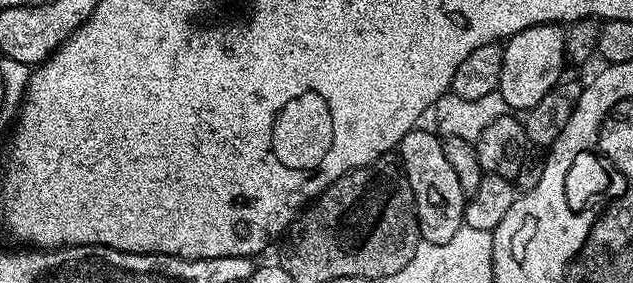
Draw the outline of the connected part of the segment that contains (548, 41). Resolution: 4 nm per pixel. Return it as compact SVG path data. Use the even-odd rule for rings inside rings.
M556 23L531 25L504 40L503 46L503 73L499 73L497 91L500 92L506 108L524 113L539 101L543 101L547 92L561 82L561 70L567 67L565 33Z

